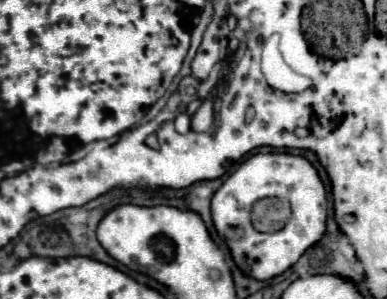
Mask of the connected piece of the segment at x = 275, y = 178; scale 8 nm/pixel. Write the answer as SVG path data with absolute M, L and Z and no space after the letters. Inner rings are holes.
M256 153L244 161L214 193L212 219L218 235L228 243L232 257L244 275L254 279L272 279L292 267L300 255L322 239L326 231L328 199L318 169L300 155ZM262 197L284 197L292 203L292 217L286 229L274 235L262 235L250 227L250 207Z

